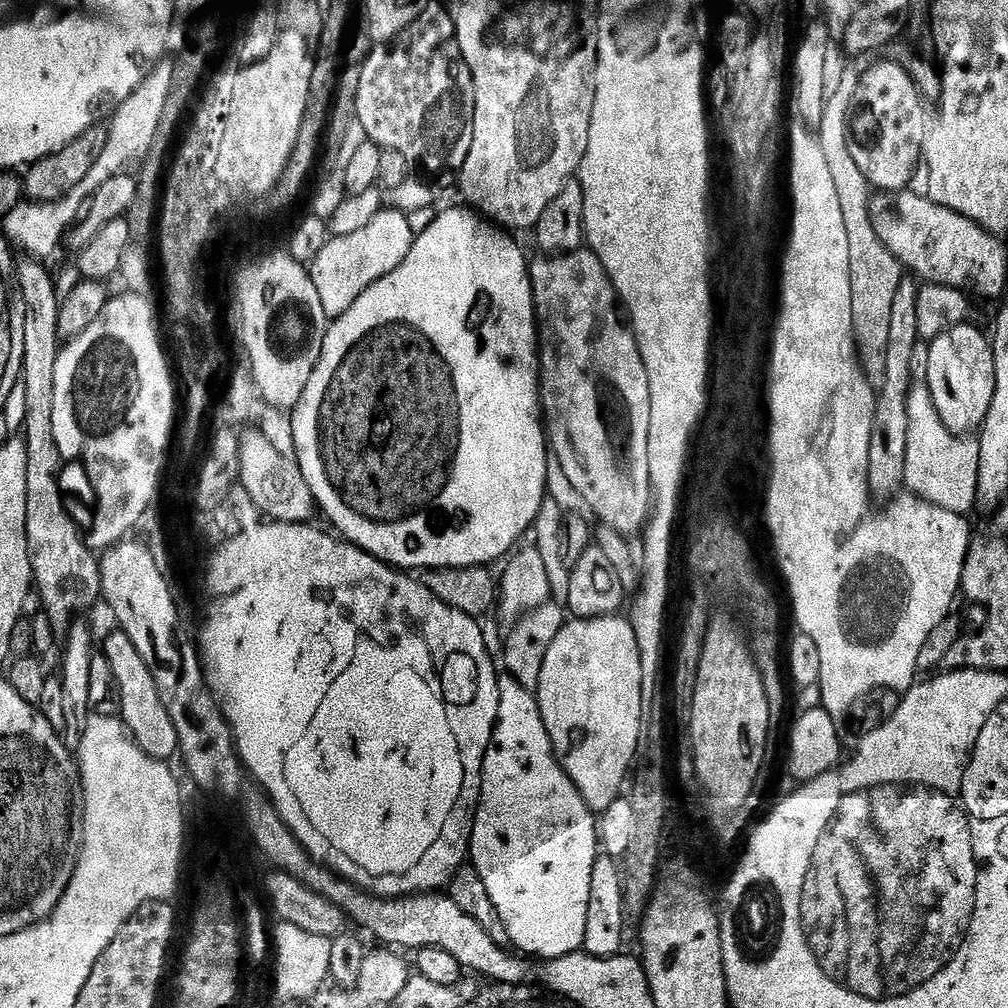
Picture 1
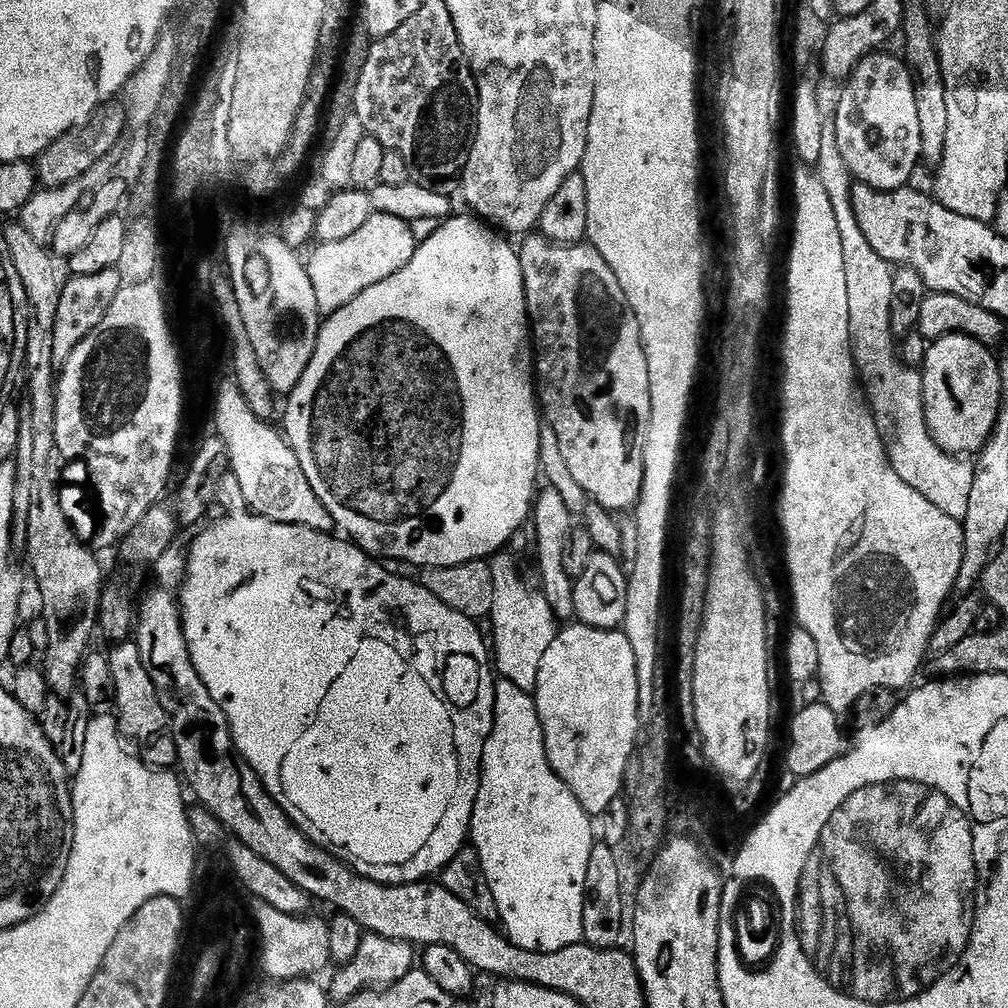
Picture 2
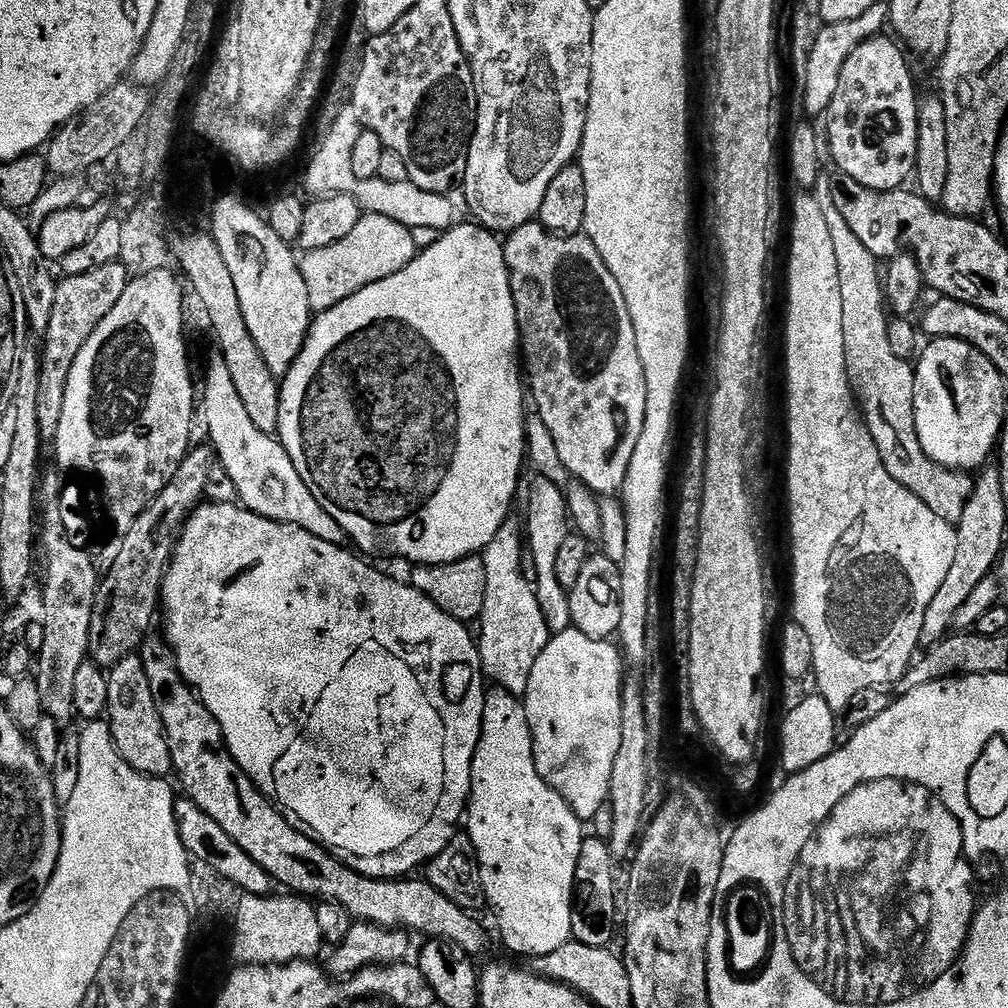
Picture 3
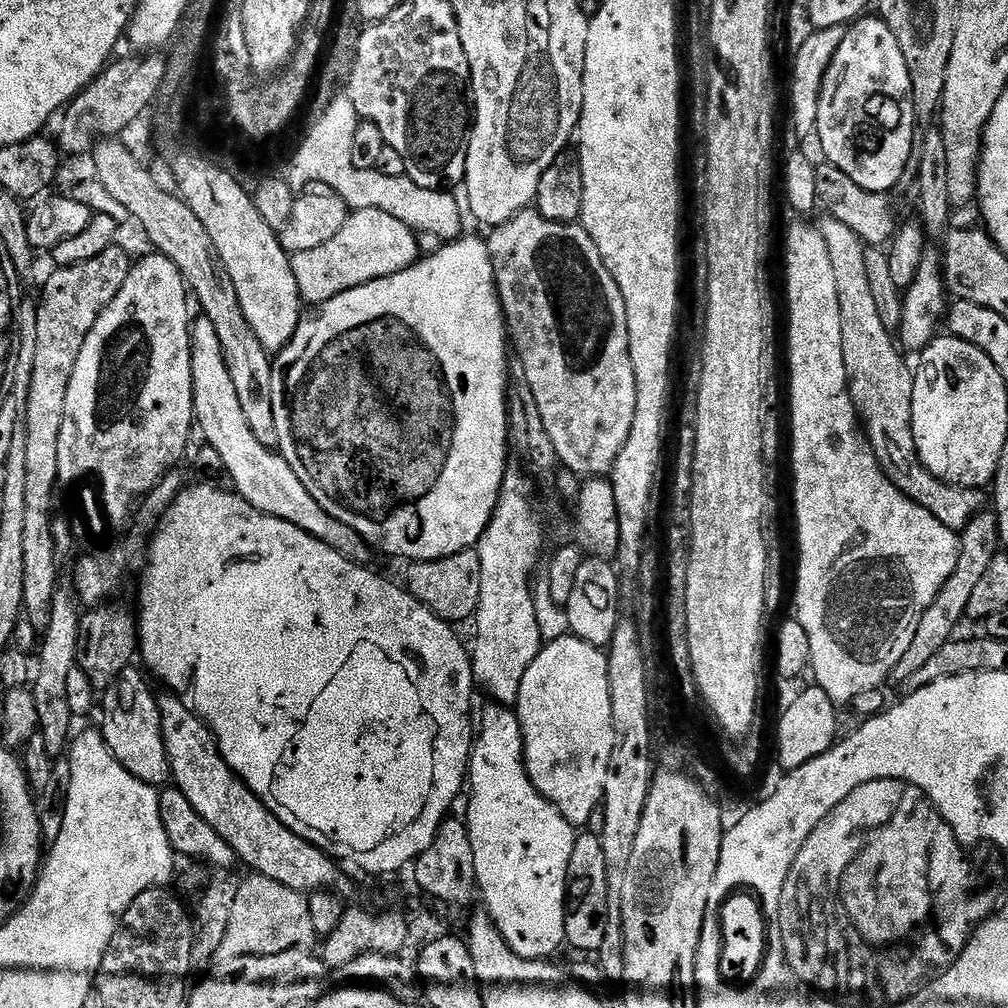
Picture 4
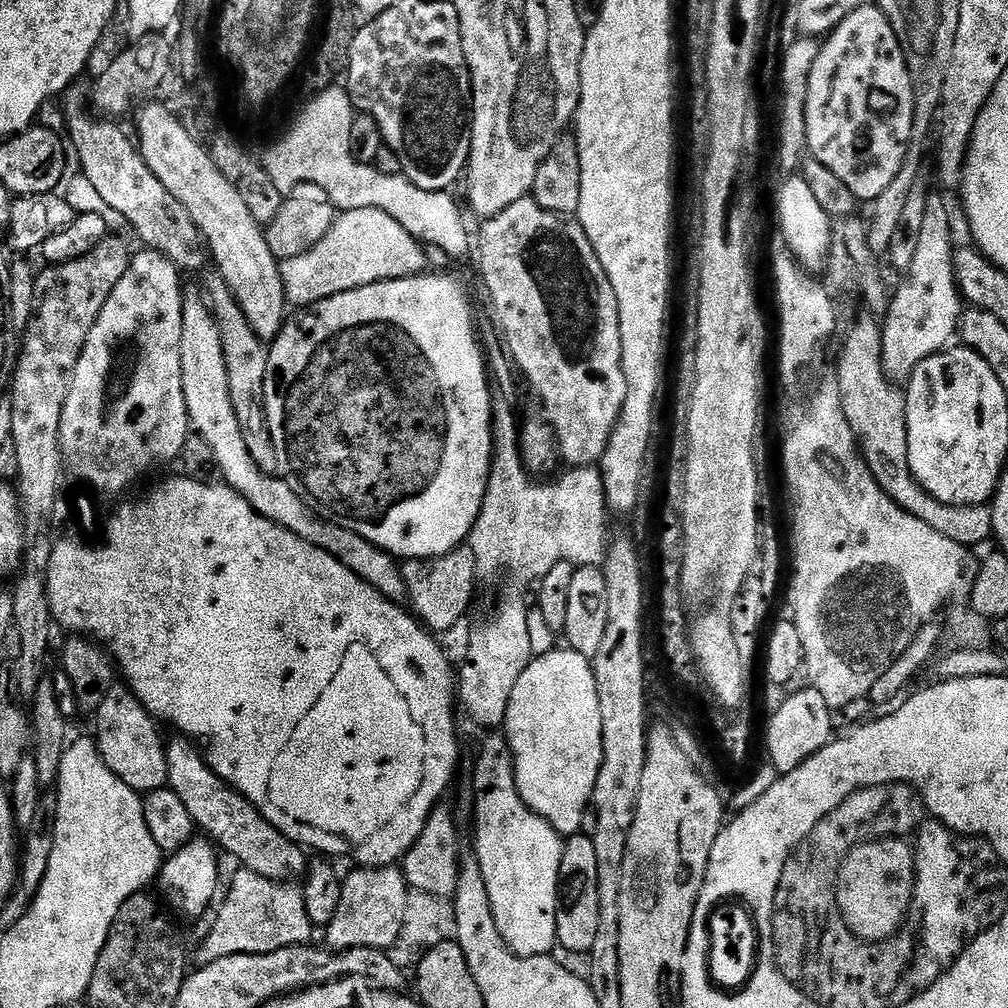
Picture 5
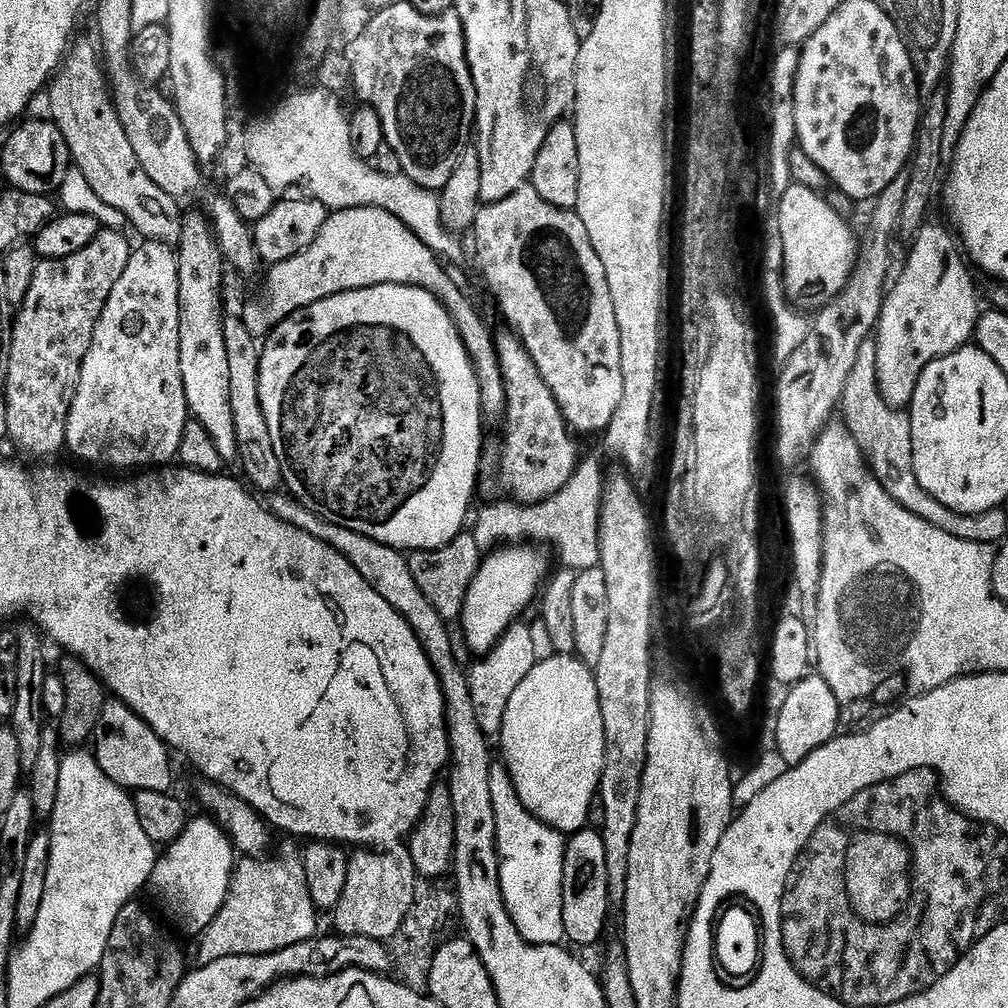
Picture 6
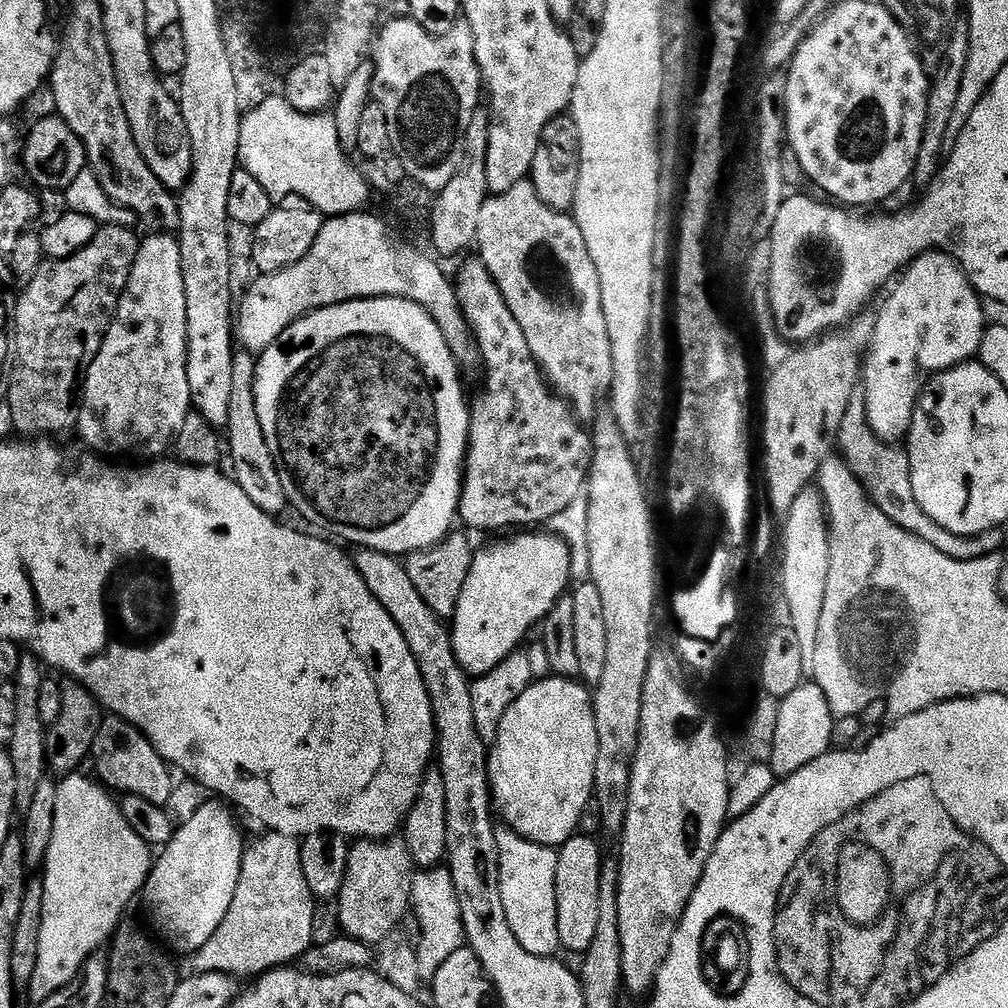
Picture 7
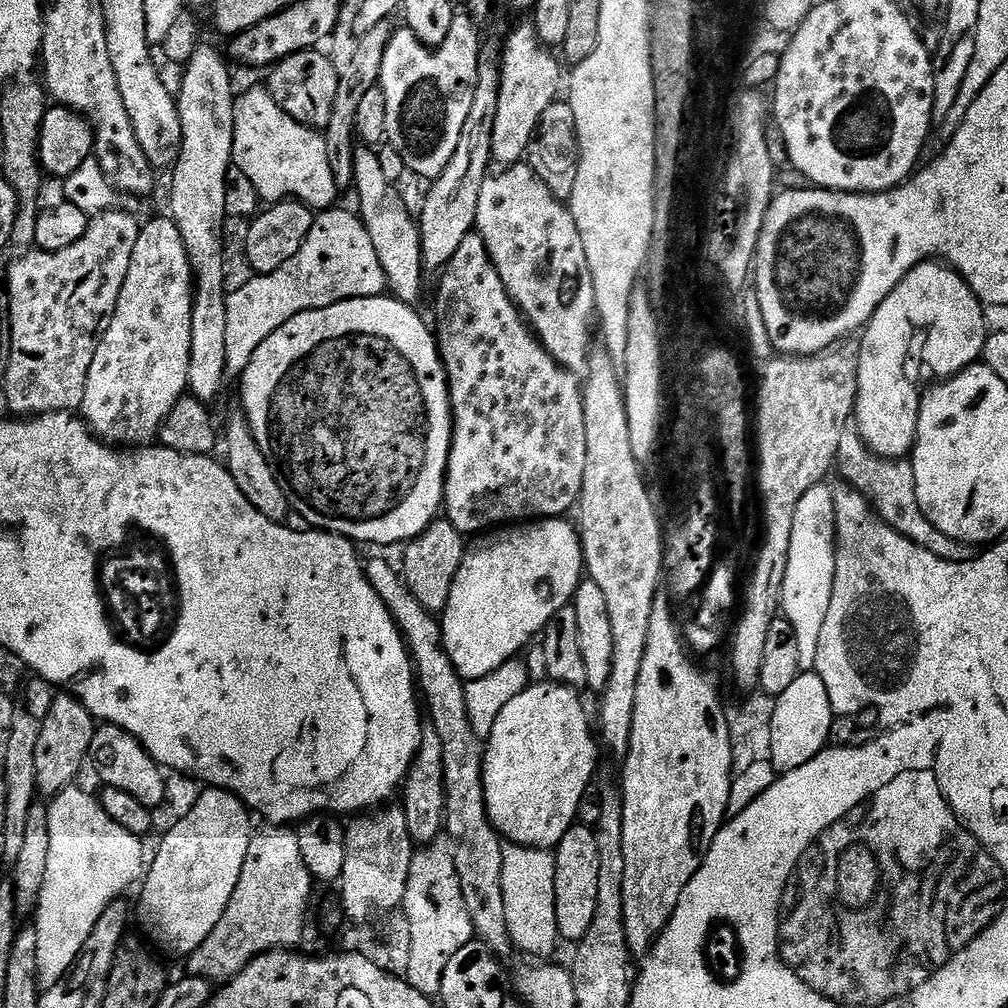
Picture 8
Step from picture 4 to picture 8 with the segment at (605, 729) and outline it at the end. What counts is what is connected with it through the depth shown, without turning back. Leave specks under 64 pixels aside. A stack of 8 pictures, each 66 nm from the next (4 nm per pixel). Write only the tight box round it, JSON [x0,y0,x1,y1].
[484,684,598,850]

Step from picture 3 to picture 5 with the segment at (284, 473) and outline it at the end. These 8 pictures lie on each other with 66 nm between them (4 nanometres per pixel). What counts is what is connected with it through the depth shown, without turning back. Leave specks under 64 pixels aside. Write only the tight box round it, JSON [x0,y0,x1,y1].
[180,290,406,602]

